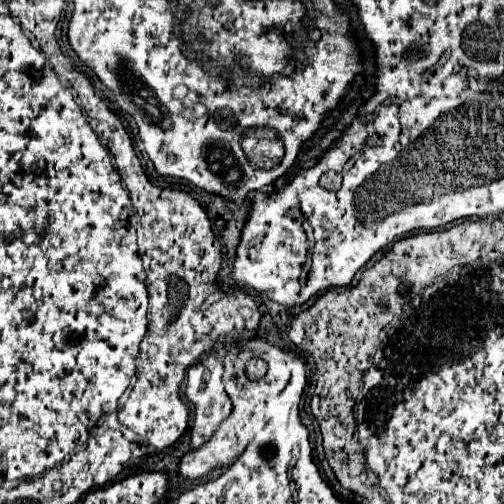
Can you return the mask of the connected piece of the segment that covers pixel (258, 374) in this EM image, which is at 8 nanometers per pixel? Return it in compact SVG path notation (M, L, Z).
M253 358L246 364L246 375L249 379L261 379L266 373L267 365L261 358Z

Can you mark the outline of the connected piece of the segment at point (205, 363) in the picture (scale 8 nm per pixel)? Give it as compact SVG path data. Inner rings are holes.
M210 353L200 363L192 365L190 371L188 371L186 397L194 403L194 425L190 429L190 435L192 435L190 445L192 449L197 449L206 443L214 435L218 425L232 411L233 406L232 401L230 401L230 395L224 391L222 373L224 373L224 365L222 365L222 355L218 355L218 353Z

